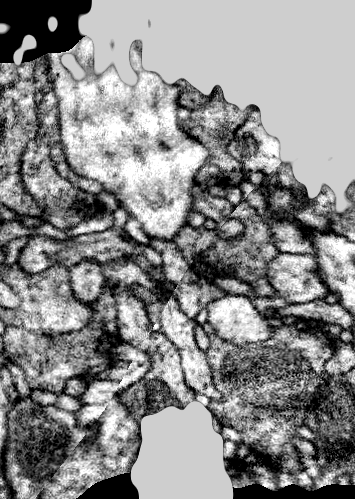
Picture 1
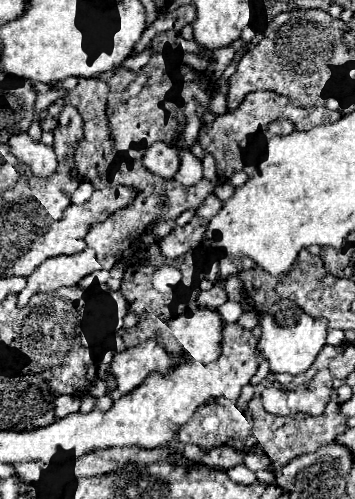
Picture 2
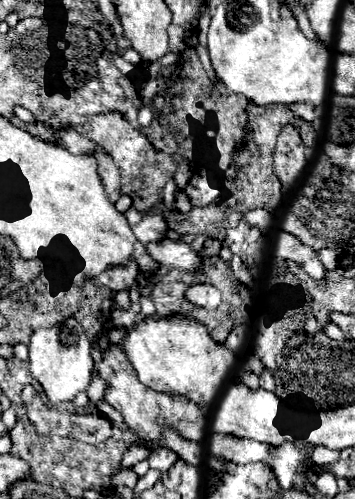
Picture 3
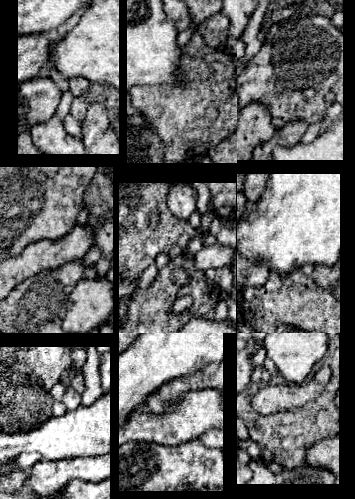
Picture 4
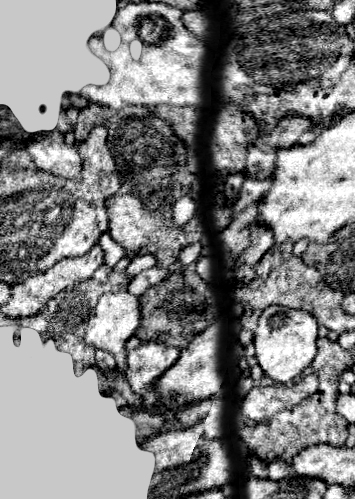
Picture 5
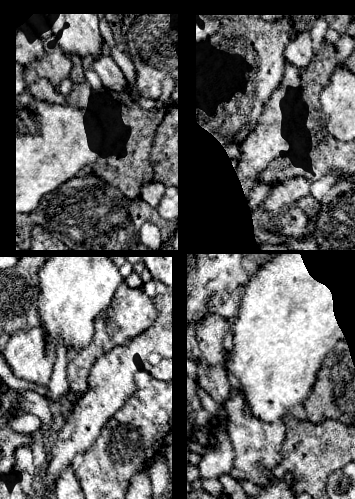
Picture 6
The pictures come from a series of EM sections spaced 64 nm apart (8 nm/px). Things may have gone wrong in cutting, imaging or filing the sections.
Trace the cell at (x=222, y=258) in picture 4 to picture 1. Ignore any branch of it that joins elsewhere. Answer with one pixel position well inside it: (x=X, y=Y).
(x=175, y=267)

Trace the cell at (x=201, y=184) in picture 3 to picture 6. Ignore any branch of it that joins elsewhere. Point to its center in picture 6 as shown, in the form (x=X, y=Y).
(x=170, y=205)

